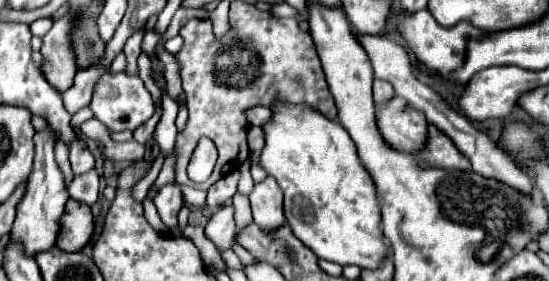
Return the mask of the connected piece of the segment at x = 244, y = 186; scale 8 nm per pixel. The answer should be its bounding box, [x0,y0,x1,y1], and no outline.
[238,161,254,197]

